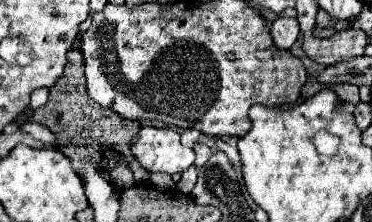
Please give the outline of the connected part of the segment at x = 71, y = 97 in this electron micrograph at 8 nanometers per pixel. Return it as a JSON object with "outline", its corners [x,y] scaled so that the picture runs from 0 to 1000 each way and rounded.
{"outline":[[[212,216],[191,225],[180,252],[180,297],[175,324],[164,342],[164,360],[153,360],[153,378],[132,405],[132,450],[121,477],[99,486],[89,505],[89,550],[126,568],[148,613],[153,613],[153,667],[164,685],[196,676],[202,694],[180,694],[196,766],[223,793],[234,739],[245,730],[245,748],[293,820],[293,784],[309,748],[320,739],[341,739],[352,748],[358,703],[352,703],[352,640],[374,595],[374,550],[368,541],[336,541],[325,523],[315,523],[315,505],[272,486],[261,459],[245,450],[245,432],[234,423],[234,387],[228,387],[228,270]]]}

